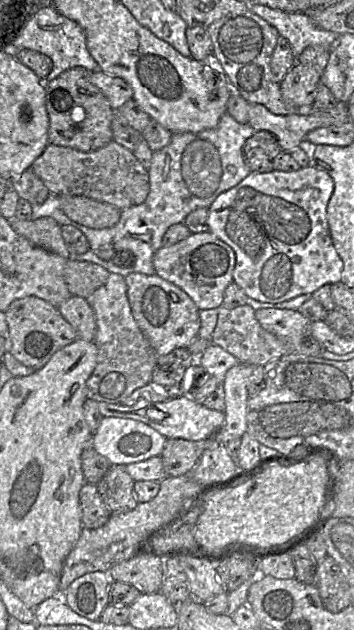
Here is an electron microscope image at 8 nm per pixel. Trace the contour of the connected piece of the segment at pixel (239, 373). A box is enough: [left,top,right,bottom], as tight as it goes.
[214,363,259,447]

